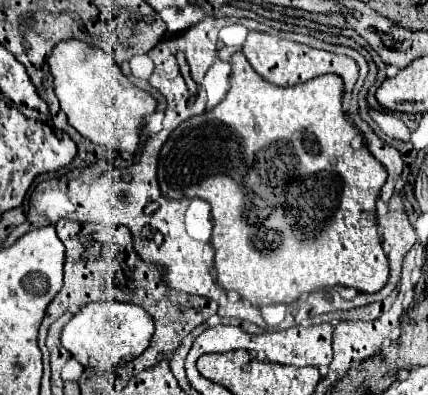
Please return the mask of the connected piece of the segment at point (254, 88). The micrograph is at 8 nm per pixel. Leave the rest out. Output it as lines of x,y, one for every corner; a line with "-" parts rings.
236,52
232,54
232,76
230,76
230,90
224,96
224,100
206,114
192,116
188,122
182,122
166,140
166,144
160,150
158,158
158,184
160,192
168,200
182,200
182,198
202,198
212,208
212,246
214,246
214,268
216,268
216,282
224,290
236,290
240,298
248,300
254,306
266,306
266,304
290,304
302,294
308,294
312,290
320,288
332,288
332,286
350,286
364,294
378,292
386,280
388,280
388,258
382,250
382,240
378,234
376,224
376,200
378,192
386,182
386,170
372,158
370,150
362,146
360,150
352,150
350,142
356,136
356,128
348,122
344,110
342,110
342,80
336,74
318,76
314,80
308,80
306,84
278,88
270,82
264,82
252,66
248,66
248,60
244,54

